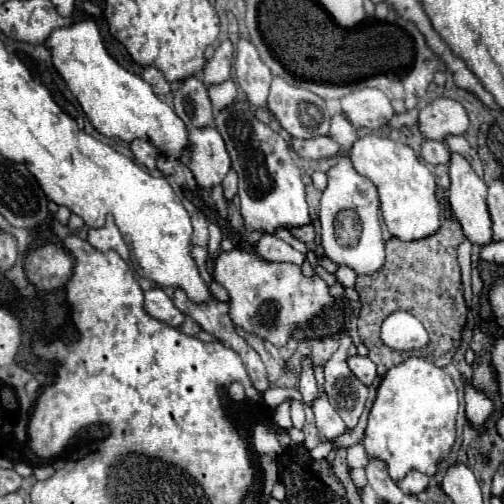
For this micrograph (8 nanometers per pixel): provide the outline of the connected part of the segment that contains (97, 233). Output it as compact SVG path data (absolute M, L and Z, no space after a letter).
M108 220L102 228L92 228L88 232L88 242L94 248L100 248L100 252L108 252L108 250L116 250L124 260L130 258L130 250L128 244L124 242L120 230L116 228L116 224L112 220Z

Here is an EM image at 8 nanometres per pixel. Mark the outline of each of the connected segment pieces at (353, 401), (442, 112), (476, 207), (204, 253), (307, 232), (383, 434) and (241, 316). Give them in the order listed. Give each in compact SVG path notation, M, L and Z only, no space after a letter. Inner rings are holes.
M344 336L338 352L334 352L332 358L324 364L324 392L340 418L346 422L346 426L354 428L360 414L364 412L368 388L348 368L346 356L350 346L350 336Z
M438 98L420 110L420 132L424 138L440 140L448 134L464 134L470 120L466 108L450 98Z
M452 154L450 180L450 204L456 220L462 224L464 236L476 246L490 244L492 220L486 206L486 184L460 154Z
M194 246L194 248L192 248L192 258L196 260L196 266L198 266L200 274L208 274L208 270L206 270L206 258L208 258L208 248L200 248L200 246Z
M304 226L304 228L292 228L292 234L300 240L306 242L308 250L314 250L314 226Z
M408 358L392 366L382 378L368 414L362 444L368 456L376 456L388 464L394 480L402 480L410 470L434 476L440 460L448 458L456 442L456 414L458 394L452 378L424 358Z
M230 250L220 252L212 278L224 286L230 294L230 318L232 322L252 332L274 346L284 346L292 334L294 328L310 322L314 316L322 314L324 306L332 306L334 298L328 292L328 284L320 276L306 278L302 276L300 266L294 264L278 264L278 262L266 262L260 260L254 254L248 254L244 250Z

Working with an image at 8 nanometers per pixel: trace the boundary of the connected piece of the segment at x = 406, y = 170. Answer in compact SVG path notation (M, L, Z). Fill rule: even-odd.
M366 134L352 144L348 152L356 172L374 182L380 194L380 210L388 232L400 240L420 240L440 228L440 204L436 200L436 182L428 164L416 152L400 142Z

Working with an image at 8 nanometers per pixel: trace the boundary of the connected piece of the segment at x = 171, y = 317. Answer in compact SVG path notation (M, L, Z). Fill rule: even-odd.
M152 288L144 296L146 296L144 308L152 318L156 318L160 322L166 322L166 324L170 324L174 328L182 326L186 316L174 306L174 302L166 296L166 292L162 288Z

